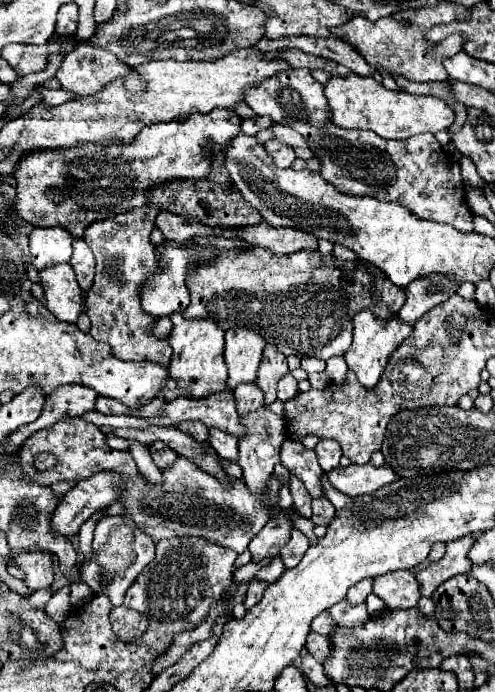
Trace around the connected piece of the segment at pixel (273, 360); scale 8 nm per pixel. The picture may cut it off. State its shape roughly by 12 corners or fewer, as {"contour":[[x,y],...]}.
{"contour":[[275,346],[263,350],[257,382],[265,406],[277,400],[277,382],[289,372]]}

